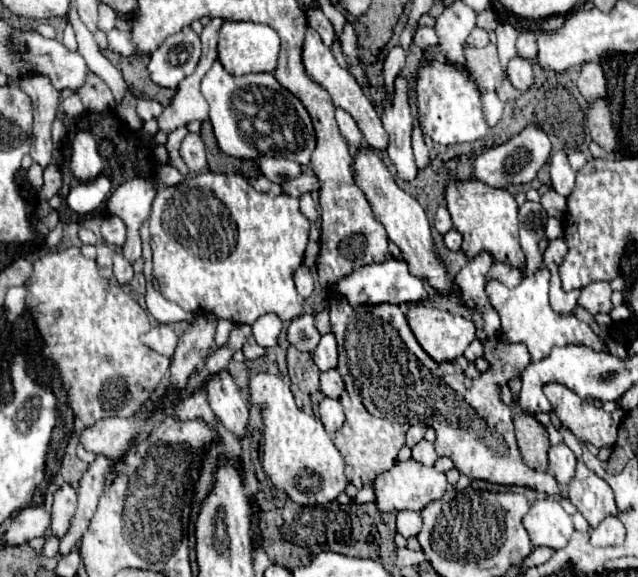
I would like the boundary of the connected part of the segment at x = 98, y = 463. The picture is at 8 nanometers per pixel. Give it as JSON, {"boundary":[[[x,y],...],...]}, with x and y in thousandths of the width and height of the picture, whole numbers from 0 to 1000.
{"boundary":[[[154,789],[150,799],[132,816],[122,844],[122,882],[113,899],[113,913],[107,913],[103,927],[94,931],[94,951],[91,951],[94,962],[107,962],[116,951],[116,945],[129,934],[132,920],[138,920],[138,906],[150,886],[163,830],[172,820],[176,806],[179,802],[172,795]]]}

